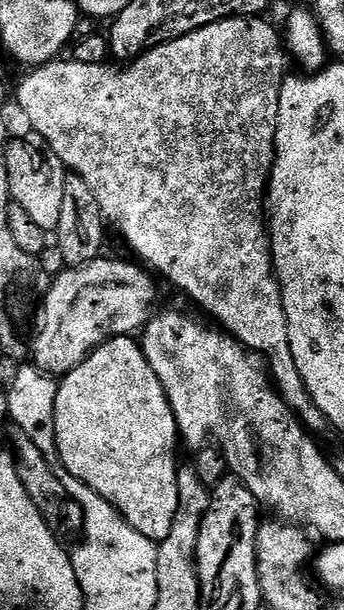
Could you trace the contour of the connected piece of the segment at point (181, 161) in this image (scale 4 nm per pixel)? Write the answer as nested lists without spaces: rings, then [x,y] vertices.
[[[233,16],[227,20],[221,20],[220,22],[212,22],[208,26],[204,26],[200,30],[192,30],[192,34],[184,34],[180,38],[170,40],[166,44],[161,44],[155,48],[150,49],[148,52],[142,53],[141,56],[136,60],[129,61],[125,66],[114,66],[118,68],[110,68],[109,63],[104,64],[85,64],[79,60],[73,58],[67,59],[68,62],[65,64],[62,58],[55,59],[49,64],[40,64],[29,69],[30,72],[26,77],[23,78],[19,84],[16,84],[16,92],[18,88],[18,104],[22,107],[24,115],[30,119],[29,127],[33,131],[39,132],[40,135],[46,139],[48,146],[52,146],[52,150],[56,154],[56,158],[60,158],[60,162],[64,162],[64,166],[73,175],[84,178],[84,182],[88,182],[88,186],[92,189],[92,194],[96,194],[96,202],[100,206],[103,217],[107,225],[116,227],[122,231],[122,236],[126,239],[126,244],[135,252],[137,259],[141,261],[147,269],[153,270],[159,277],[163,276],[166,280],[171,280],[176,287],[182,292],[187,292],[208,315],[211,316],[214,321],[217,322],[229,335],[233,336],[243,348],[259,355],[262,357],[267,369],[268,375],[275,388],[278,389],[278,394],[281,396],[283,402],[285,402],[291,412],[302,421],[303,425],[311,433],[319,434],[318,432],[327,431],[328,421],[326,415],[320,410],[320,406],[316,406],[316,402],[312,402],[312,394],[308,394],[308,386],[304,386],[304,378],[300,378],[300,369],[296,366],[296,358],[292,358],[292,346],[290,345],[290,339],[288,338],[288,318],[286,317],[286,311],[284,310],[284,302],[282,301],[282,291],[278,285],[278,277],[274,275],[274,255],[270,252],[270,230],[268,227],[268,185],[270,182],[270,171],[274,169],[274,143],[276,142],[276,130],[278,129],[278,115],[280,114],[280,90],[282,89],[282,82],[288,75],[288,69],[286,69],[286,60],[288,61],[288,52],[284,47],[283,37],[273,28],[272,25],[266,21],[266,18],[262,16]]]

